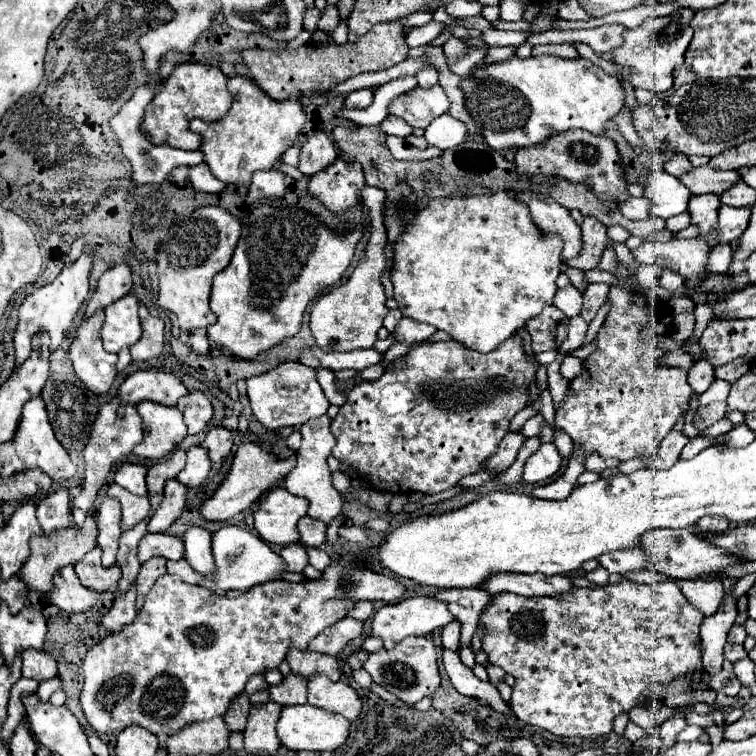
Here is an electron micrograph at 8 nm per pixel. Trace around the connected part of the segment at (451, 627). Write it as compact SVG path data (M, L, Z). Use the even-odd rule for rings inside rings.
M452 620L446 624L446 630L442 630L442 646L450 650L458 650L458 638L460 638L460 622Z

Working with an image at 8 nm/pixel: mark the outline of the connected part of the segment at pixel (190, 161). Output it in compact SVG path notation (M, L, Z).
M148 82L148 84L142 84L140 88L136 88L136 92L132 94L130 100L124 102L124 106L120 108L120 112L110 120L110 128L114 130L116 134L116 140L122 148L122 154L128 158L128 162L132 164L132 180L138 182L138 184L146 184L146 182L164 182L166 176L176 168L176 166L196 166L204 160L202 152L200 150L192 150L192 152L186 152L186 150L178 150L178 148L170 148L170 146L158 146L158 144L152 144L144 138L144 134L140 134L140 120L144 116L144 108L148 106L148 102L156 96L158 92L158 86L160 82Z

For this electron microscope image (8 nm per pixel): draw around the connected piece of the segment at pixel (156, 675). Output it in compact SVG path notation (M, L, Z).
M344 556L328 566L320 580L306 580L300 584L270 580L236 598L224 598L208 588L190 586L178 576L164 574L148 592L136 620L128 624L124 632L116 632L116 636L108 634L100 644L88 650L82 662L84 688L80 692L84 716L90 728L100 736L118 734L132 724L138 724L156 736L172 736L188 724L224 716L230 702L244 692L246 682L254 674L278 670L290 648L306 650L314 636L342 620L354 602L398 602L404 590L404 584L396 578L376 574L368 570L362 560L354 560L352 556Z

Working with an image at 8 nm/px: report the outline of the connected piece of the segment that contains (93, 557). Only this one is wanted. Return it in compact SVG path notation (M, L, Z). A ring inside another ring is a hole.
M96 546L74 568L76 568L76 574L82 582L82 586L86 586L88 590L94 590L94 592L110 592L120 582L120 568L118 566L104 568L100 564L100 558L102 558L102 550Z

